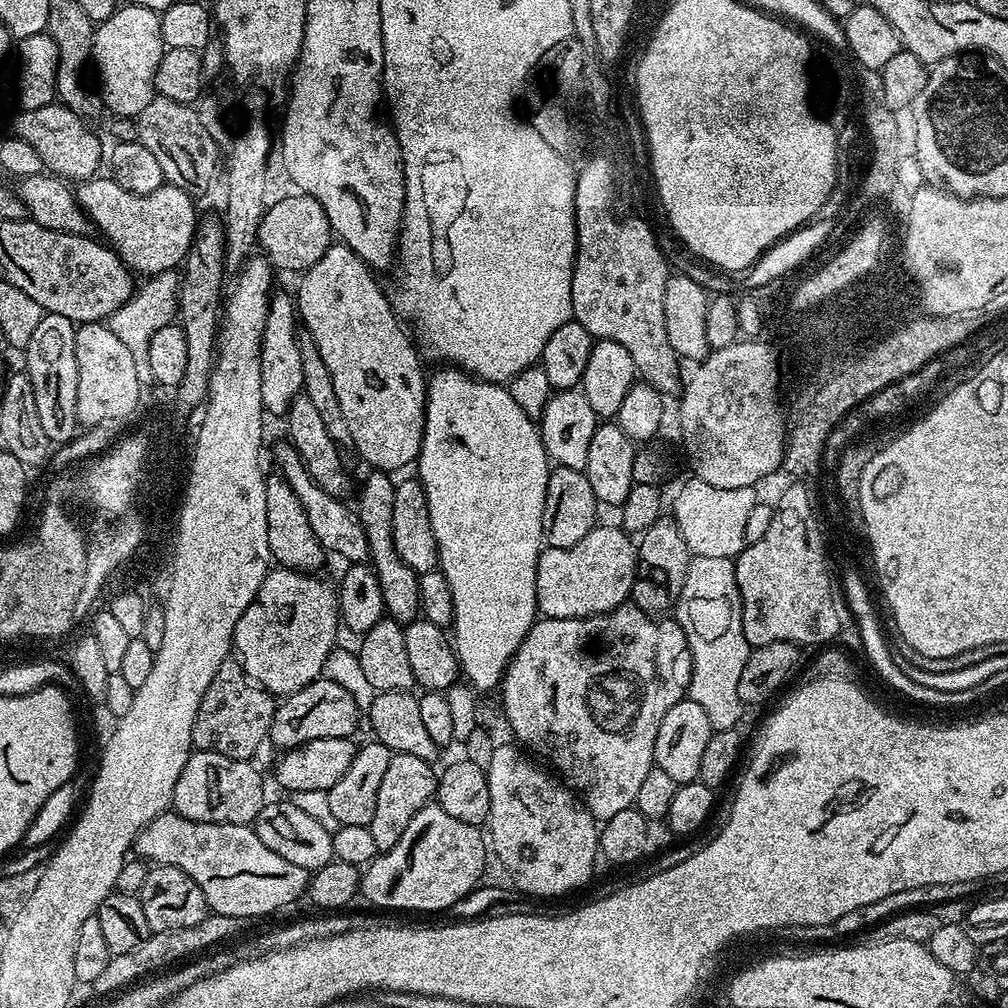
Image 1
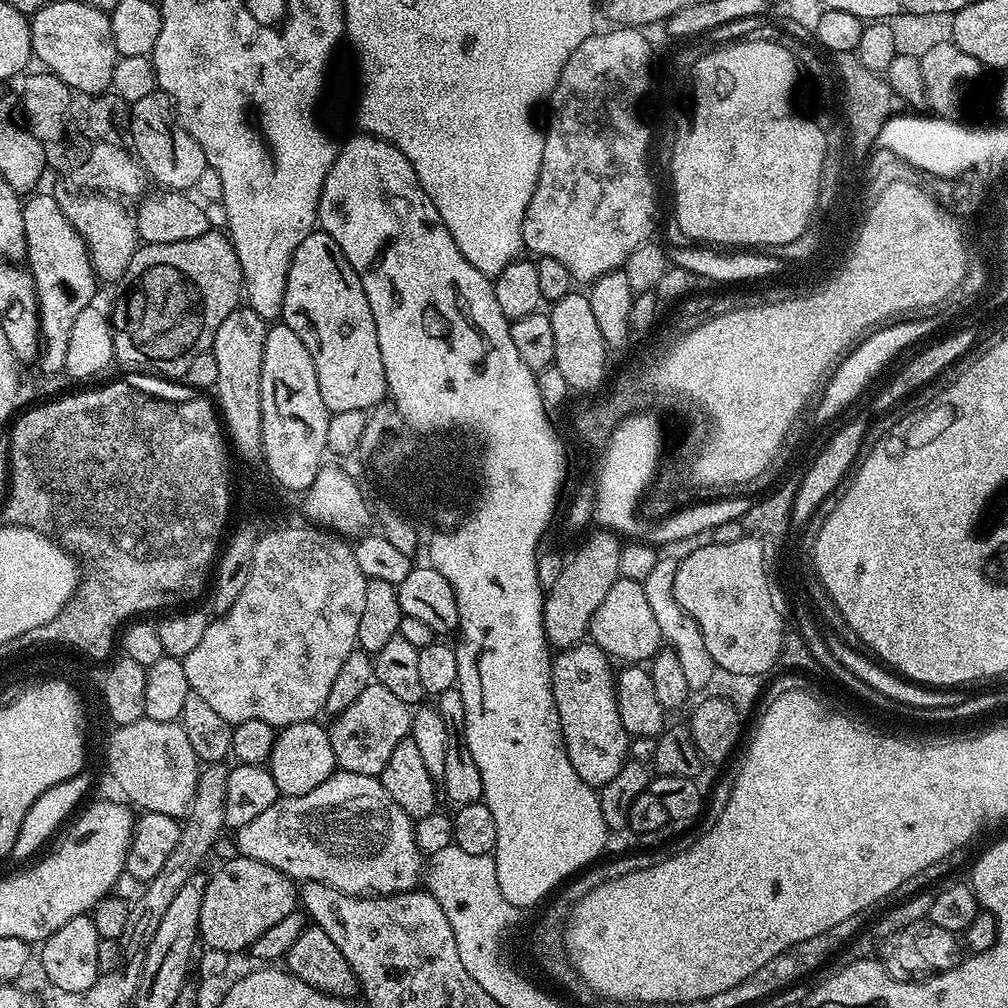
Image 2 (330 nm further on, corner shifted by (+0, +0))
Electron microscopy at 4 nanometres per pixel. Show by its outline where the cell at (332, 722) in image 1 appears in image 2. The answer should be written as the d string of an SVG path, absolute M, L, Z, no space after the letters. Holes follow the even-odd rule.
M375 682L366 686L366 690L362 690L362 694L358 694L358 698L354 698L328 728L337 765L346 772L379 778L382 770L386 770L386 762L390 762L390 754L394 754L394 746L409 739L412 713L413 709L391 690L386 690L386 686Z

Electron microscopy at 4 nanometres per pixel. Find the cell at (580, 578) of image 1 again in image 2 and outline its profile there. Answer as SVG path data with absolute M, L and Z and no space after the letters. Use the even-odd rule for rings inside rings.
M619 579L610 586L610 594L602 598L602 606L594 610L590 618L588 636L591 643L608 653L609 657L620 662L648 662L662 648L662 637L658 630L658 622L650 610L650 602L646 602L646 590L638 580Z

